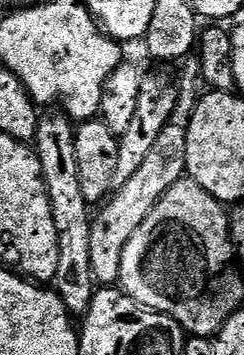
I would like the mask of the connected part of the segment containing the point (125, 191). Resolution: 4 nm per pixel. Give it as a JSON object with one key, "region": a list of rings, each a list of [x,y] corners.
{"region":[[[190,59],[185,62],[186,70],[182,77],[186,82],[181,82],[176,99],[176,109],[172,111],[172,119],[164,123],[164,131],[156,138],[156,144],[151,153],[144,158],[144,163],[136,170],[128,183],[117,186],[109,199],[101,206],[102,209],[93,214],[90,222],[92,239],[89,240],[89,260],[92,265],[91,274],[95,282],[102,287],[114,287],[119,284],[120,259],[124,255],[124,247],[128,247],[128,239],[136,235],[140,223],[148,219],[152,207],[170,190],[178,181],[187,176],[186,160],[188,159],[188,127],[194,114],[196,96],[194,85],[190,80],[199,76],[197,60]]]}

